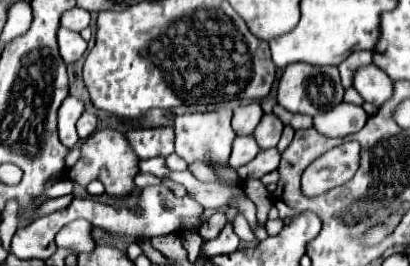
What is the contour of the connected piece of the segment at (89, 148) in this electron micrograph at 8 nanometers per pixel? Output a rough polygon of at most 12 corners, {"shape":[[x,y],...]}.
{"shape":[[118,130],[84,140],[72,182],[100,180],[124,198],[136,188],[140,158]]}

